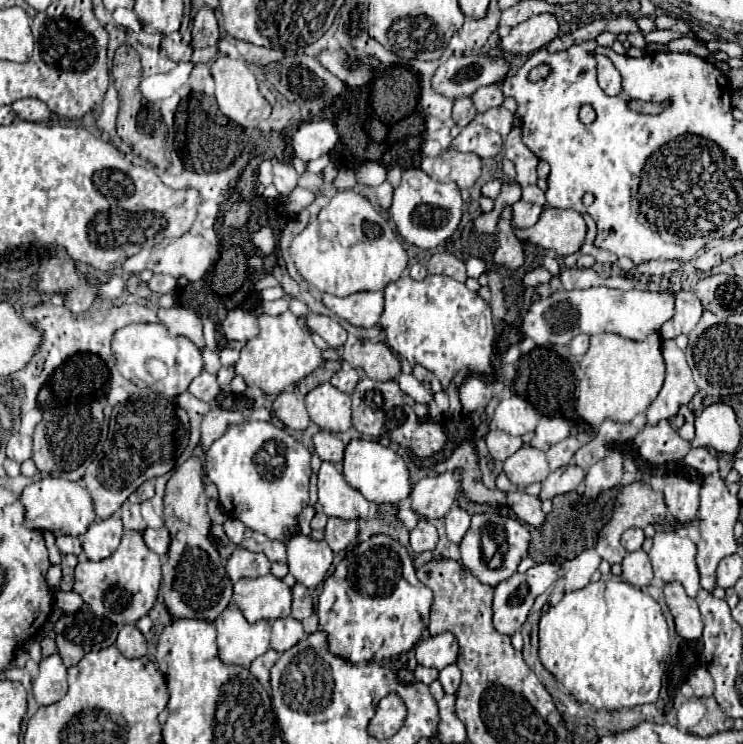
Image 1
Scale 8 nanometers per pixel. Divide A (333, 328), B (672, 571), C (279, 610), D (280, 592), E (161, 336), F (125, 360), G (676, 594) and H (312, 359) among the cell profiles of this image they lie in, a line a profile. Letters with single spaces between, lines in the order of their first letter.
A
B
C D
E F
G
H

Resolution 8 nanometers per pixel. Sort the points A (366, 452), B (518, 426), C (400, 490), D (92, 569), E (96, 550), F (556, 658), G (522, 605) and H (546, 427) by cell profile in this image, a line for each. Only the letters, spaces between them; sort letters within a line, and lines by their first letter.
A C
B
D
E
F
G
H

